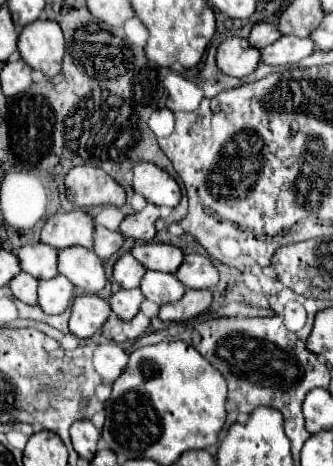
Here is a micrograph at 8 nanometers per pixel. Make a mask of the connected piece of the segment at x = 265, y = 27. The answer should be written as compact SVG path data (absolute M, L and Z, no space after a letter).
M261 22L261 24L255 24L253 26L253 30L251 30L251 34L249 34L249 44L253 46L253 48L263 48L263 46L267 46L267 44L271 44L271 42L275 42L277 38L279 38L281 34L277 32L277 26L275 24L265 24L265 22Z

